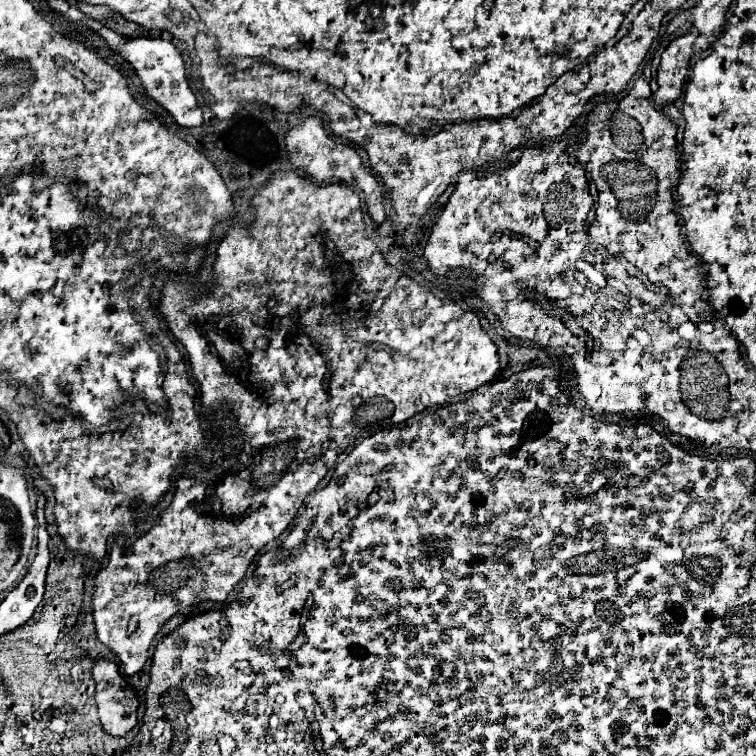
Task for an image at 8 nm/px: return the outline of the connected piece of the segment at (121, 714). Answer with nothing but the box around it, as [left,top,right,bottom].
[92,659,138,737]

